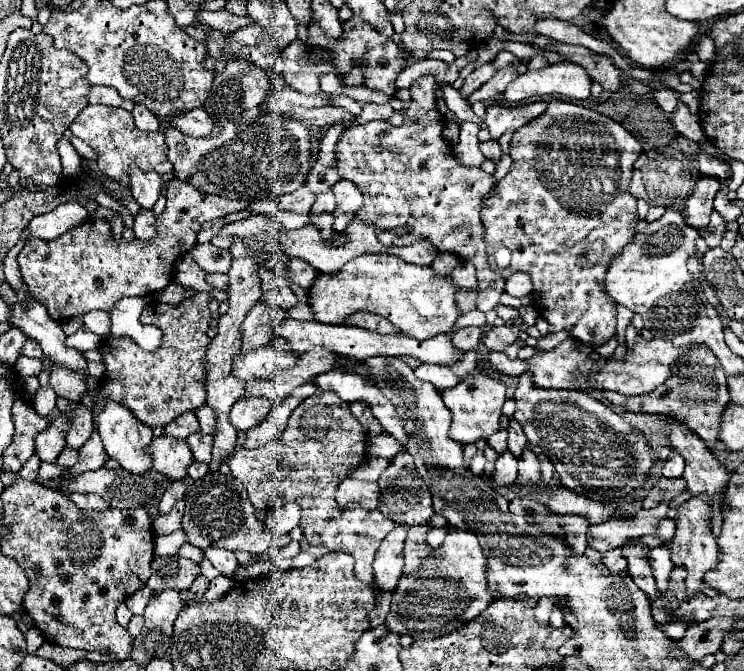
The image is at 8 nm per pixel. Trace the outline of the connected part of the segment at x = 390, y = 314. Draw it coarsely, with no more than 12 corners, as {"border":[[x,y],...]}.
{"border":[[363,255],[309,289],[315,321],[369,311],[419,341],[459,317],[431,267]]}

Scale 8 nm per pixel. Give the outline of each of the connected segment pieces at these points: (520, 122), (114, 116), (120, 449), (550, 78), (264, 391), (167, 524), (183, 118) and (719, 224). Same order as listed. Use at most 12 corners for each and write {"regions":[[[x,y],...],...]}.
{"regions":[[[547,103],[485,107],[493,139],[517,131],[547,109]],[[87,105],[71,133],[99,153],[103,175],[129,187],[127,169],[173,171],[165,135],[133,115]],[[107,399],[95,425],[111,459],[147,475],[152,429]],[[561,61],[519,75],[503,93],[521,103],[543,95],[589,99],[583,67]],[[271,381],[247,383],[247,397],[271,397]],[[177,501],[171,513],[153,521],[155,535],[181,529],[185,503]],[[191,109],[171,119],[185,135],[205,137],[213,121],[205,109]],[[713,213],[701,231],[709,249],[717,247],[725,233],[725,221]]]}

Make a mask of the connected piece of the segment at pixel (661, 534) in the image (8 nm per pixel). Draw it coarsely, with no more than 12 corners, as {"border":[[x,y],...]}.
{"border":[[663,519],[657,531],[657,537],[671,541],[675,535],[675,523]]}

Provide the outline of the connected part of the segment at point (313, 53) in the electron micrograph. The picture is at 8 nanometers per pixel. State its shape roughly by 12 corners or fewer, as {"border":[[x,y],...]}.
{"border":[[299,39],[283,53],[283,79],[305,95],[335,71],[331,55]]}

